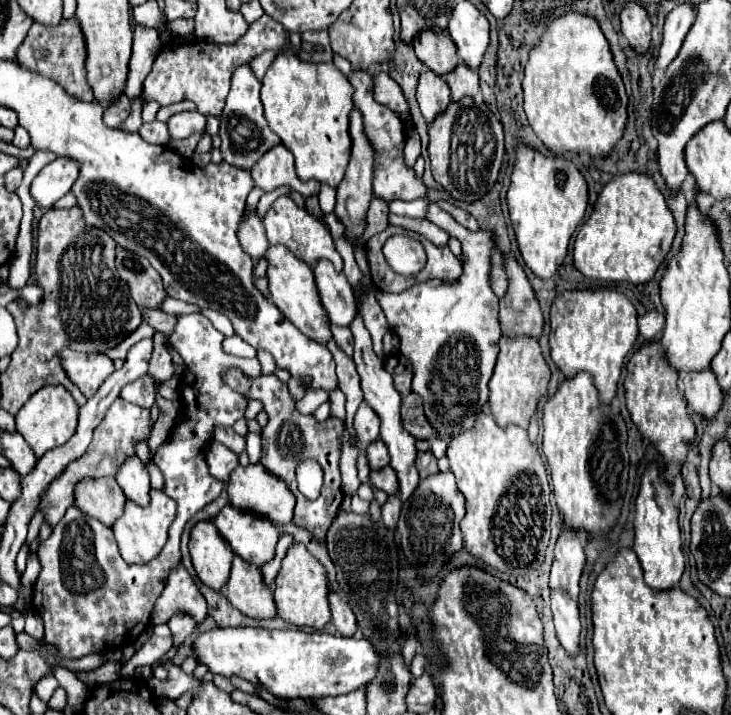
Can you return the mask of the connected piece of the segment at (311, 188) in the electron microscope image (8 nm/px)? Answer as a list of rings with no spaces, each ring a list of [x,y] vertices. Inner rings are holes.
[[[282,145],[272,147],[256,163],[256,167],[252,167],[252,179],[254,179],[254,185],[262,187],[264,191],[272,191],[280,185],[290,185],[302,197],[316,195],[320,189],[320,183],[302,183],[298,179],[294,171],[294,157]]]

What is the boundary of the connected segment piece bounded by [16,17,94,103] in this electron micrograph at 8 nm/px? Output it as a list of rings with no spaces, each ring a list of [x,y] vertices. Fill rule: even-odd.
[[[76,17],[62,19],[58,27],[42,27],[40,23],[34,23],[16,51],[16,61],[34,73],[54,79],[68,95],[86,103],[94,101],[94,93],[86,83],[86,41],[82,39],[82,29],[78,29]]]

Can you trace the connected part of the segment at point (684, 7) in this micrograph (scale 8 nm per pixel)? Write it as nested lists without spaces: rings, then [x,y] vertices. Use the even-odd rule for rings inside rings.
[[[690,1],[678,5],[676,9],[672,9],[666,15],[664,39],[662,39],[662,47],[658,51],[656,69],[662,71],[674,61],[674,57],[678,55],[678,51],[682,47],[682,41],[684,41],[686,33],[694,25],[694,19],[696,19],[696,5],[692,5]]]

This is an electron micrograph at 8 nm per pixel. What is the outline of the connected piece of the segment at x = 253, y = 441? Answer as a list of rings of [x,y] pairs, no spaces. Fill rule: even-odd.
[[[248,433],[248,435],[246,435],[246,453],[248,453],[252,465],[260,461],[262,443],[260,443],[260,435],[258,435],[258,433]]]

